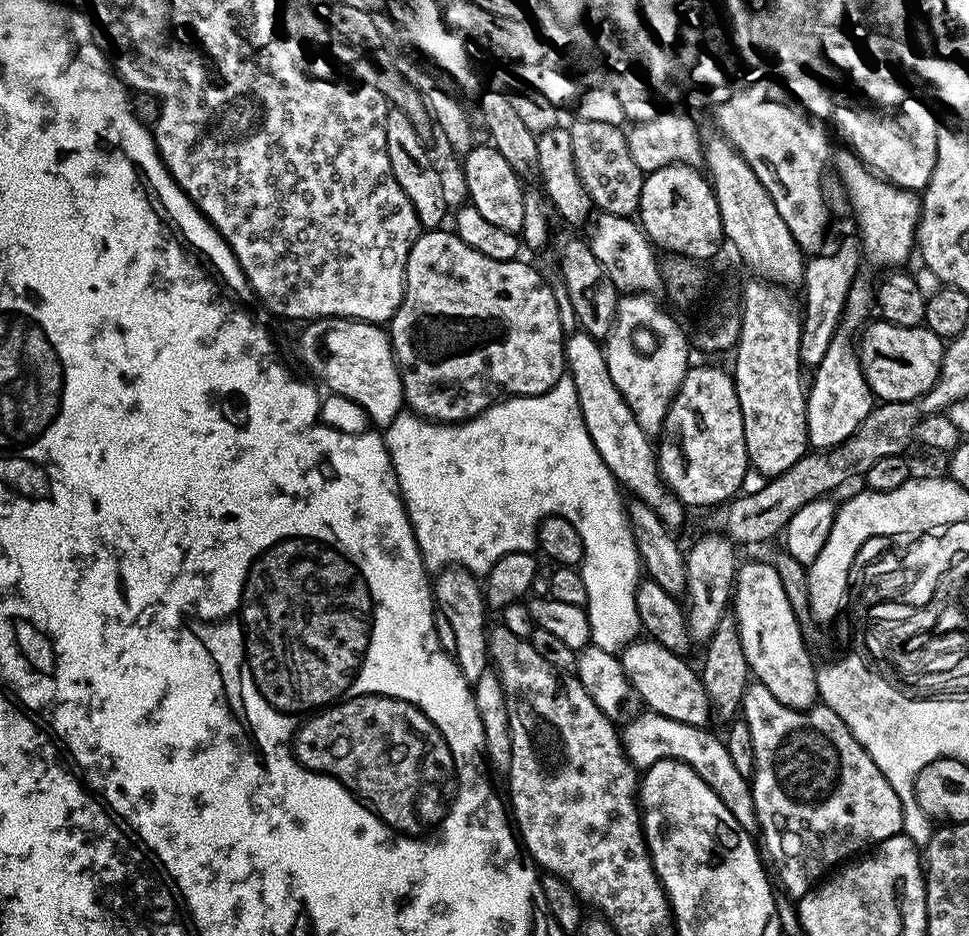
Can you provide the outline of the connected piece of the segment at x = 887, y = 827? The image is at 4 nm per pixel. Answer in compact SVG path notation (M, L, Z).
M752 682L744 691L742 719L752 739L750 789L752 809L756 812L758 840L774 873L775 883L784 887L785 897L805 896L825 873L835 869L845 858L875 846L886 838L901 835L902 802L898 794L894 794L890 782L886 782L876 762L870 758L870 754L866 754L866 750L857 742L854 734L850 734L834 710L823 706L791 708L778 702L778 698L774 698L766 686Z

